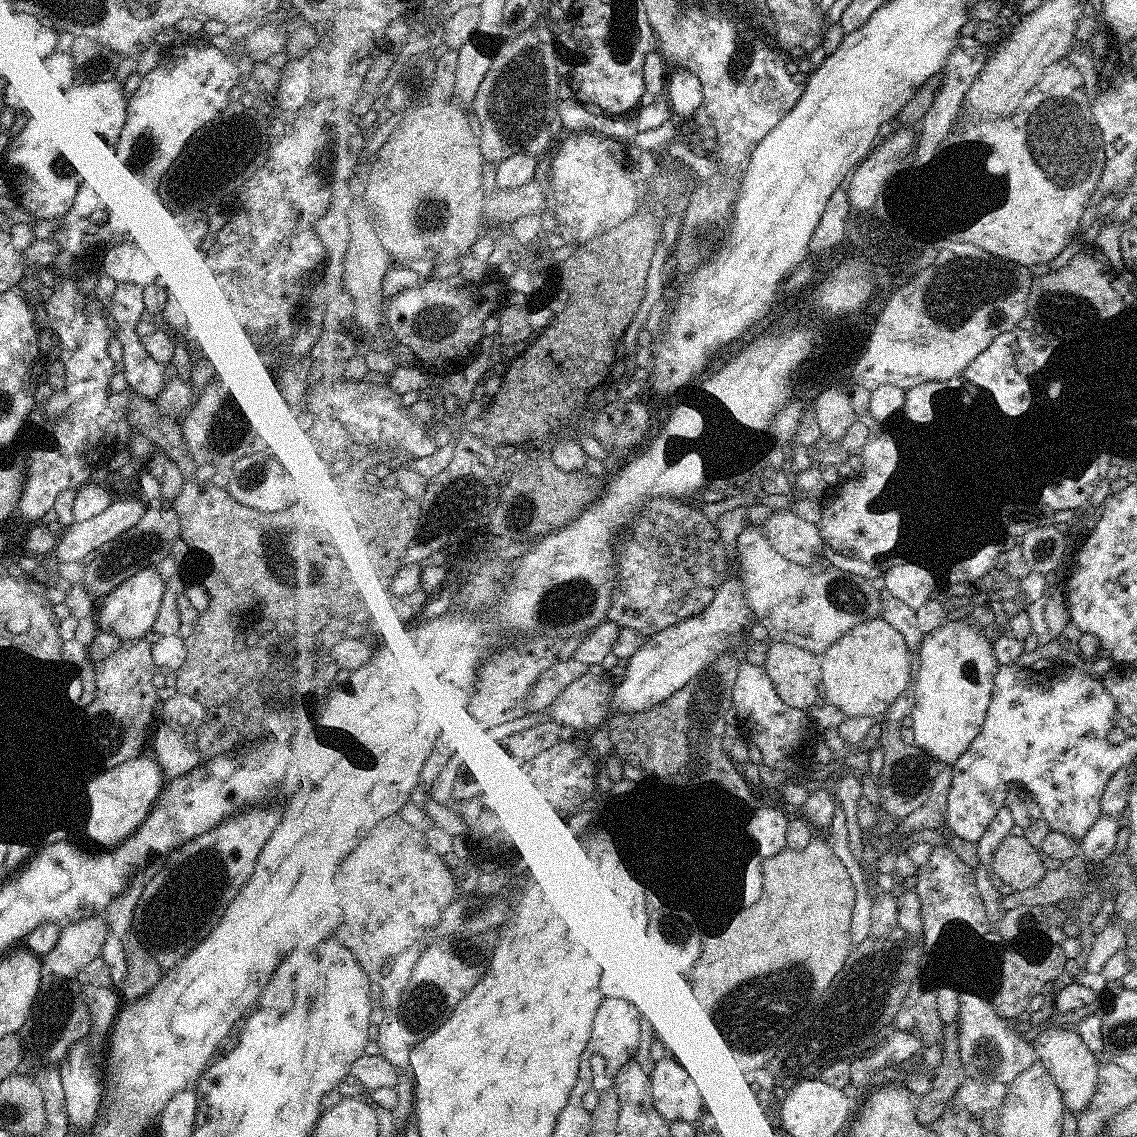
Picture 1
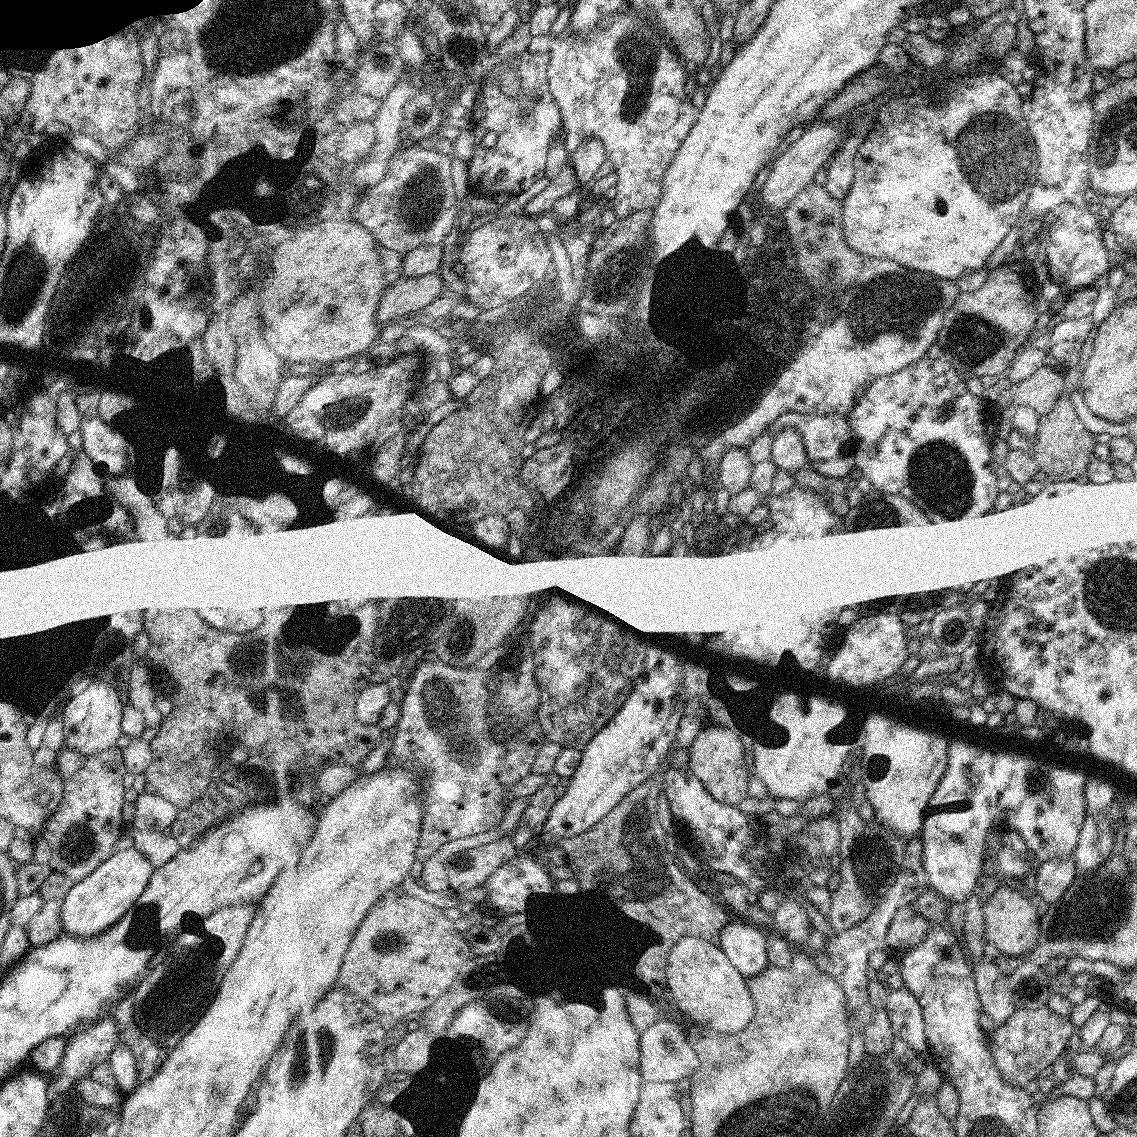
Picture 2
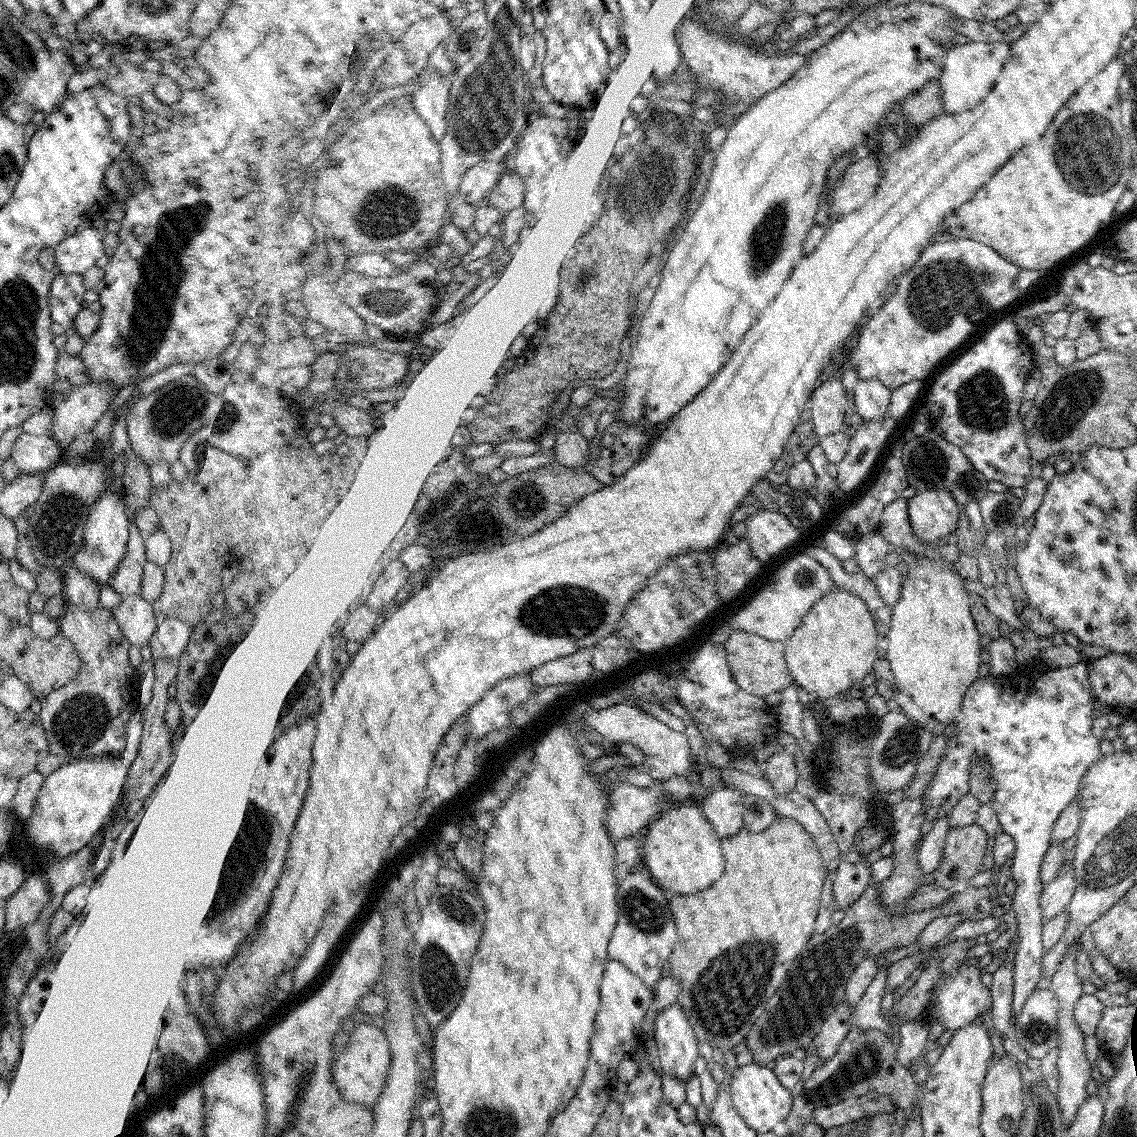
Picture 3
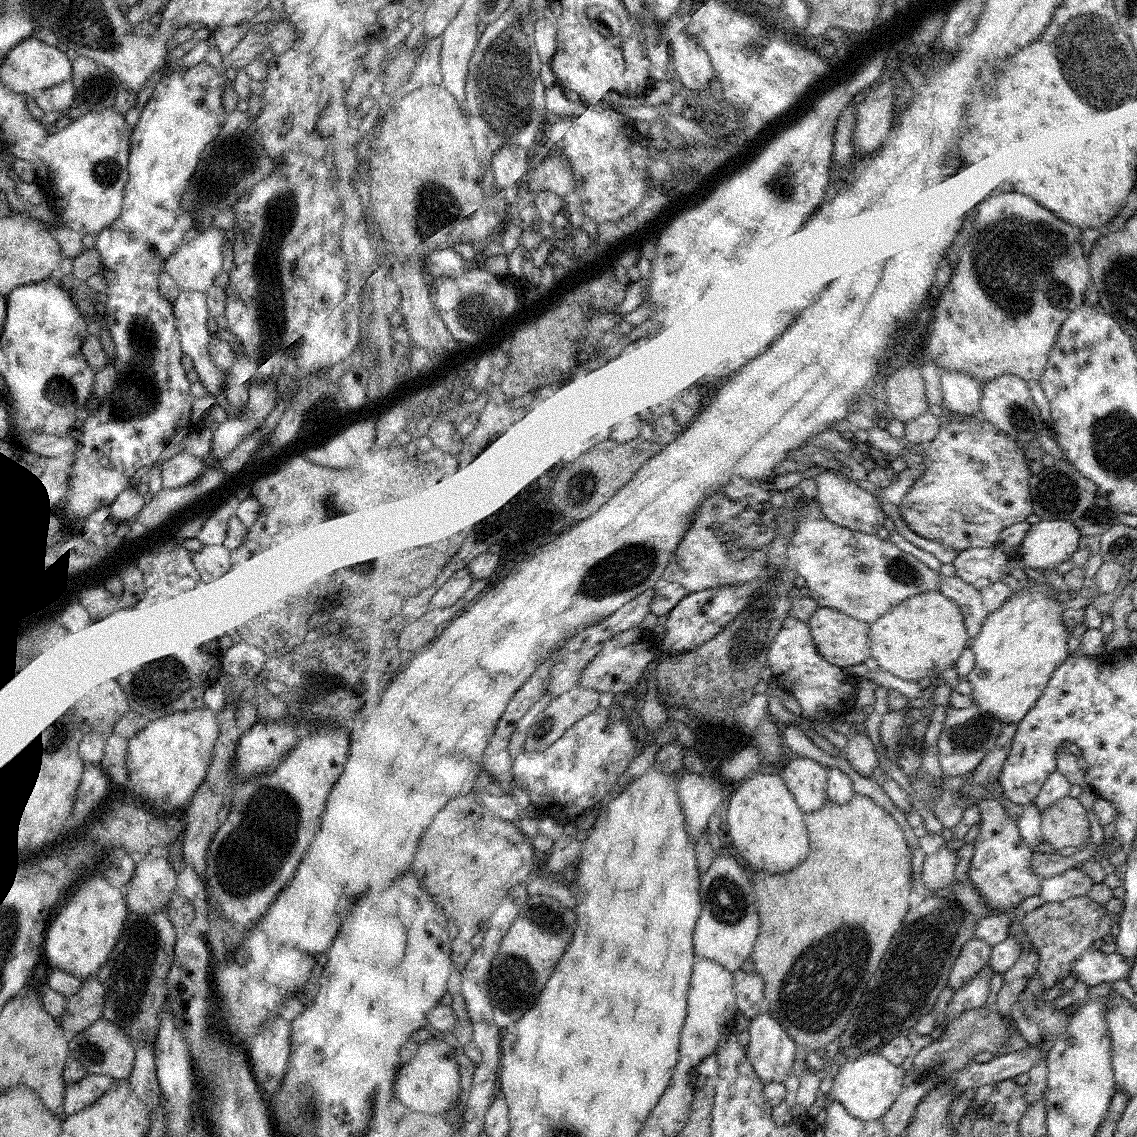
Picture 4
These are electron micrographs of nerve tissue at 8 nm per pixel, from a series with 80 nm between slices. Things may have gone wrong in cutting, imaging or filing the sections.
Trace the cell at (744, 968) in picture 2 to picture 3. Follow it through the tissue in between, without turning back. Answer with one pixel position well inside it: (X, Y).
(725, 808)

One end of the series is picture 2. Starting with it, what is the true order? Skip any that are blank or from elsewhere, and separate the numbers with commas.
2, 1, 4, 3

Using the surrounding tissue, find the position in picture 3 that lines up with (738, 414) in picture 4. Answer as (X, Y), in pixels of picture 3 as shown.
(685, 459)

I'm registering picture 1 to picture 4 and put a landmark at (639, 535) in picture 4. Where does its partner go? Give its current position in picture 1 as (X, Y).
(585, 569)

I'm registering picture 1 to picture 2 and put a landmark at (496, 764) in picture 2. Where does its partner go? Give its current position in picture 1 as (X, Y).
(551, 644)

